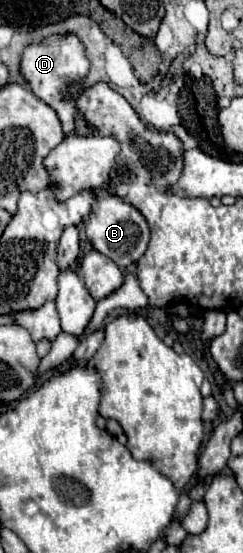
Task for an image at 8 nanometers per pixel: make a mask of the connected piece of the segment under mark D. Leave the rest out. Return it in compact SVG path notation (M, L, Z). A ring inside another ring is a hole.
M74 34L50 36L44 42L26 46L26 50L24 50L22 74L30 82L32 92L42 102L46 102L50 108L56 110L66 134L70 134L74 130L74 118L76 118L74 100L66 100L66 96L64 96L66 94L66 86L68 86L70 80L82 80L88 74L88 68L90 68L90 64L88 64L86 54L84 54L84 44Z

